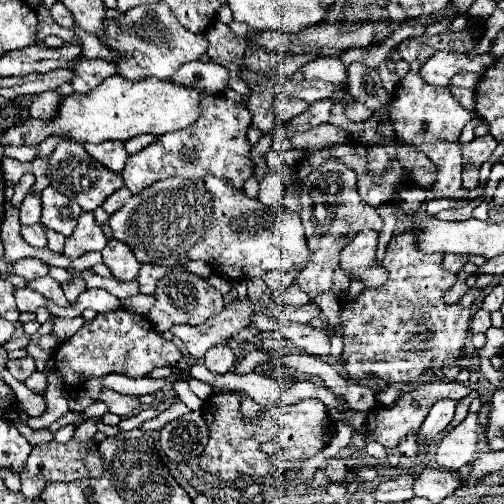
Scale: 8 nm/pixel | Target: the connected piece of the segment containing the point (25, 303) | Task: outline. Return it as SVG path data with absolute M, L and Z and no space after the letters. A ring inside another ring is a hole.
M16 288L14 297L21 312L35 312L39 307L46 307L46 299L28 288Z

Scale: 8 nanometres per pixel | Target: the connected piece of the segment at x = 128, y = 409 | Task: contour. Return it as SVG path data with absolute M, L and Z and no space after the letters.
M103 390L99 400L103 400L109 406L109 412L119 414L119 416L133 416L141 408L141 400L137 396L119 394L115 390Z

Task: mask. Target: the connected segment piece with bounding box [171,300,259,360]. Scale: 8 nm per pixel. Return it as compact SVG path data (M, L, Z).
M237 300L235 306L225 306L225 310L219 316L207 320L207 324L195 328L187 324L175 324L171 328L171 334L179 336L185 342L187 352L195 360L199 360L203 358L207 348L229 342L231 336L235 336L245 326L249 326L249 316L255 312L259 312L259 308L251 300L245 302Z

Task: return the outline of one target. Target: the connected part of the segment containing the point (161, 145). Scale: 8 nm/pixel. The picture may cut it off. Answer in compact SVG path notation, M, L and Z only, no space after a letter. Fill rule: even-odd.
M211 96L203 100L203 116L191 126L179 132L159 136L151 146L127 158L123 168L125 186L131 194L139 194L157 180L179 176L179 178L199 178L205 174L223 176L235 188L243 188L245 180L253 174L253 164L249 160L247 130L251 128L251 114L245 106L229 100L227 96Z

